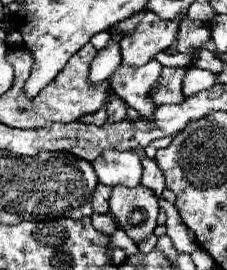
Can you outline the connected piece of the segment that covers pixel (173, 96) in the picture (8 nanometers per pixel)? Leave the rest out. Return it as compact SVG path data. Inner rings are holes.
M191 64L181 66L181 68L163 68L161 72L161 90L157 90L157 94L153 94L153 98L157 98L157 104L173 104L173 102L181 102L183 96L183 78L189 72Z

